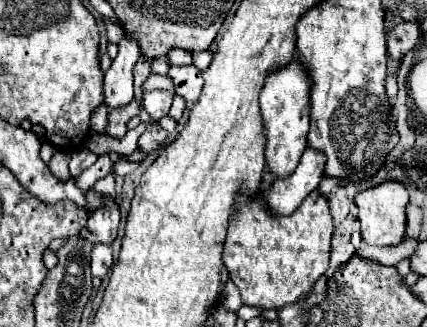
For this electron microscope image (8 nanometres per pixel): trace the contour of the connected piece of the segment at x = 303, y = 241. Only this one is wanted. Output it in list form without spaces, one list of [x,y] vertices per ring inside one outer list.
[[[262,189],[252,195],[238,193],[224,243],[222,261],[230,279],[240,289],[244,305],[280,309],[306,295],[326,275],[334,223],[328,199],[316,189],[288,217],[274,215],[264,201]]]

